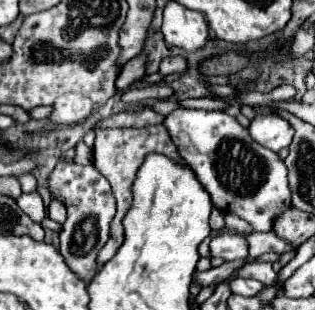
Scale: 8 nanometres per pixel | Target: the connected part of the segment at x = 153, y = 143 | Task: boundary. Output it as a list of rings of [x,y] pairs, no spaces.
[[[148,125],[142,129],[98,129],[96,131],[96,141],[92,147],[92,165],[98,167],[98,171],[110,181],[112,185],[112,193],[116,197],[118,203],[118,211],[114,215],[114,221],[110,223],[110,239],[106,241],[106,245],[102,247],[102,251],[98,253],[98,263],[104,265],[108,259],[112,259],[112,255],[116,255],[116,251],[120,249],[122,241],[124,241],[124,227],[122,227],[122,219],[126,215],[126,211],[132,205],[132,183],[136,179],[136,171],[140,169],[140,165],[144,163],[144,157],[148,153],[162,153],[178,163],[184,163],[184,159],[180,157],[176,145],[172,143],[168,131],[164,125]]]

